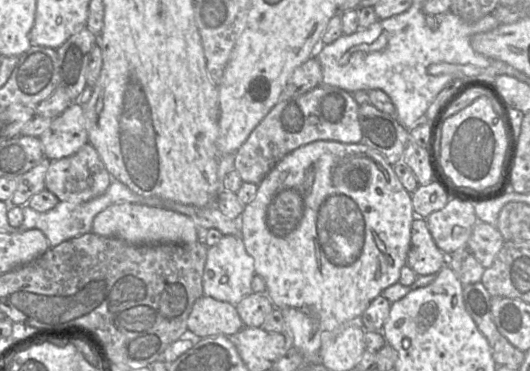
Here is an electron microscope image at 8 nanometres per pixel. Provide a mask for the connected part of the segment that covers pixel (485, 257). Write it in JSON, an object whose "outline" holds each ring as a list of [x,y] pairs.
{"outline":[[[478,221],[467,243],[467,249],[487,269],[501,250],[505,240],[496,226]]]}

